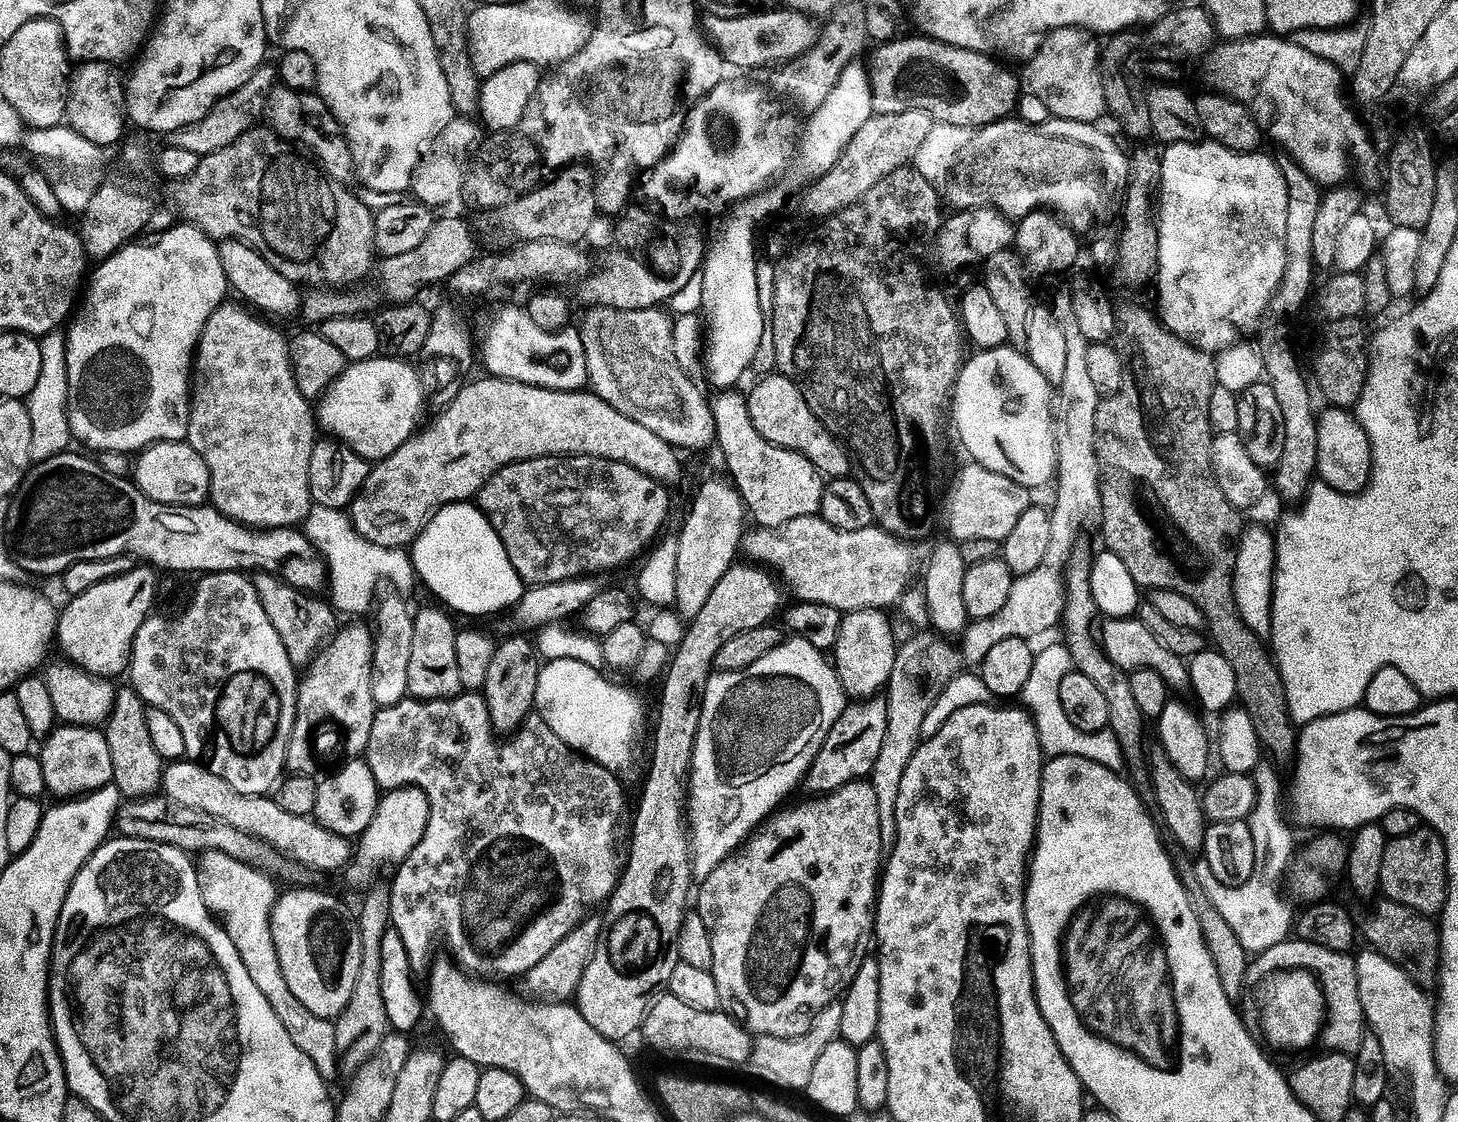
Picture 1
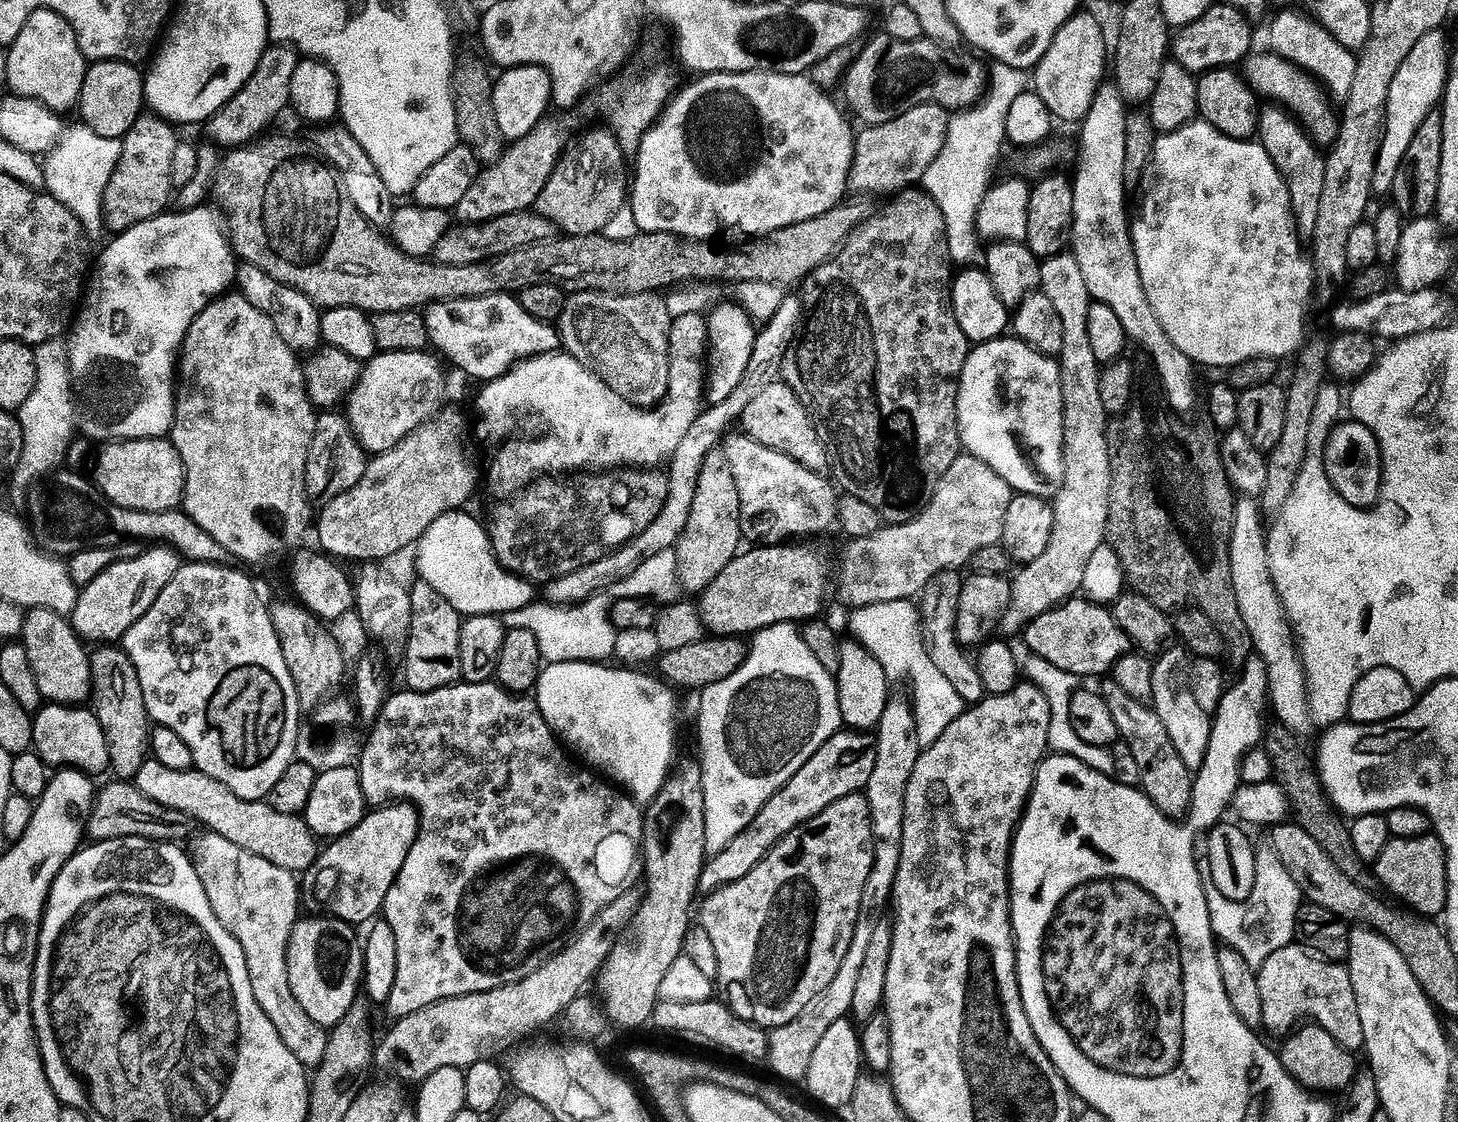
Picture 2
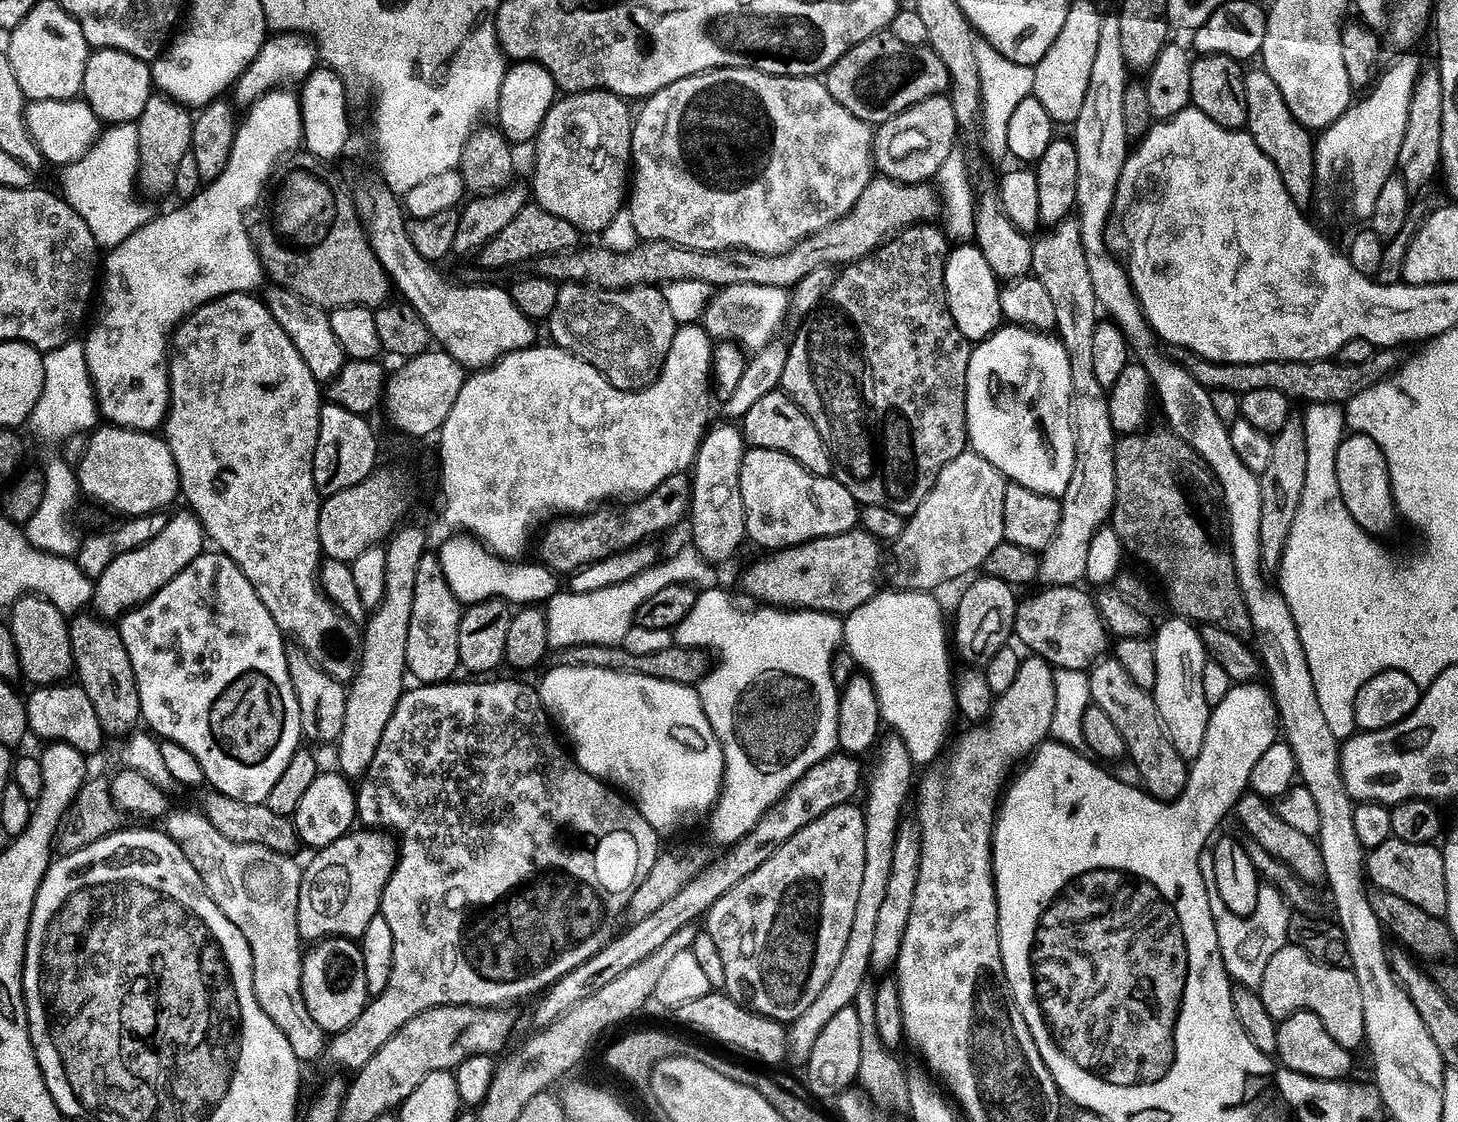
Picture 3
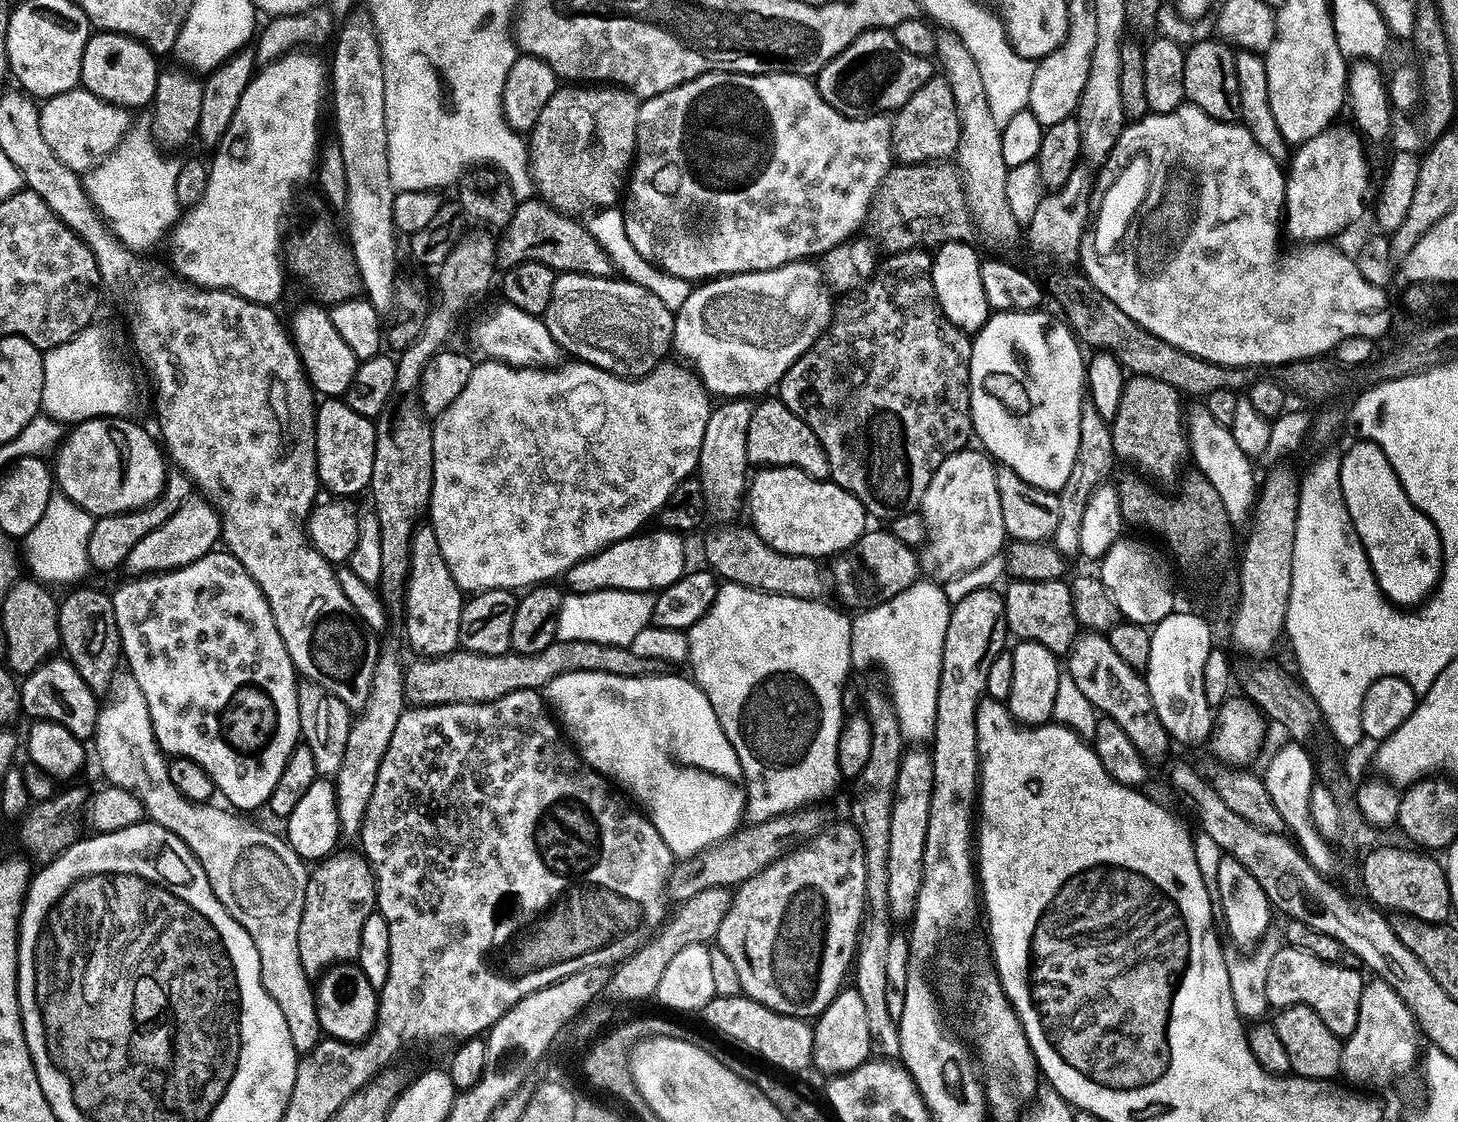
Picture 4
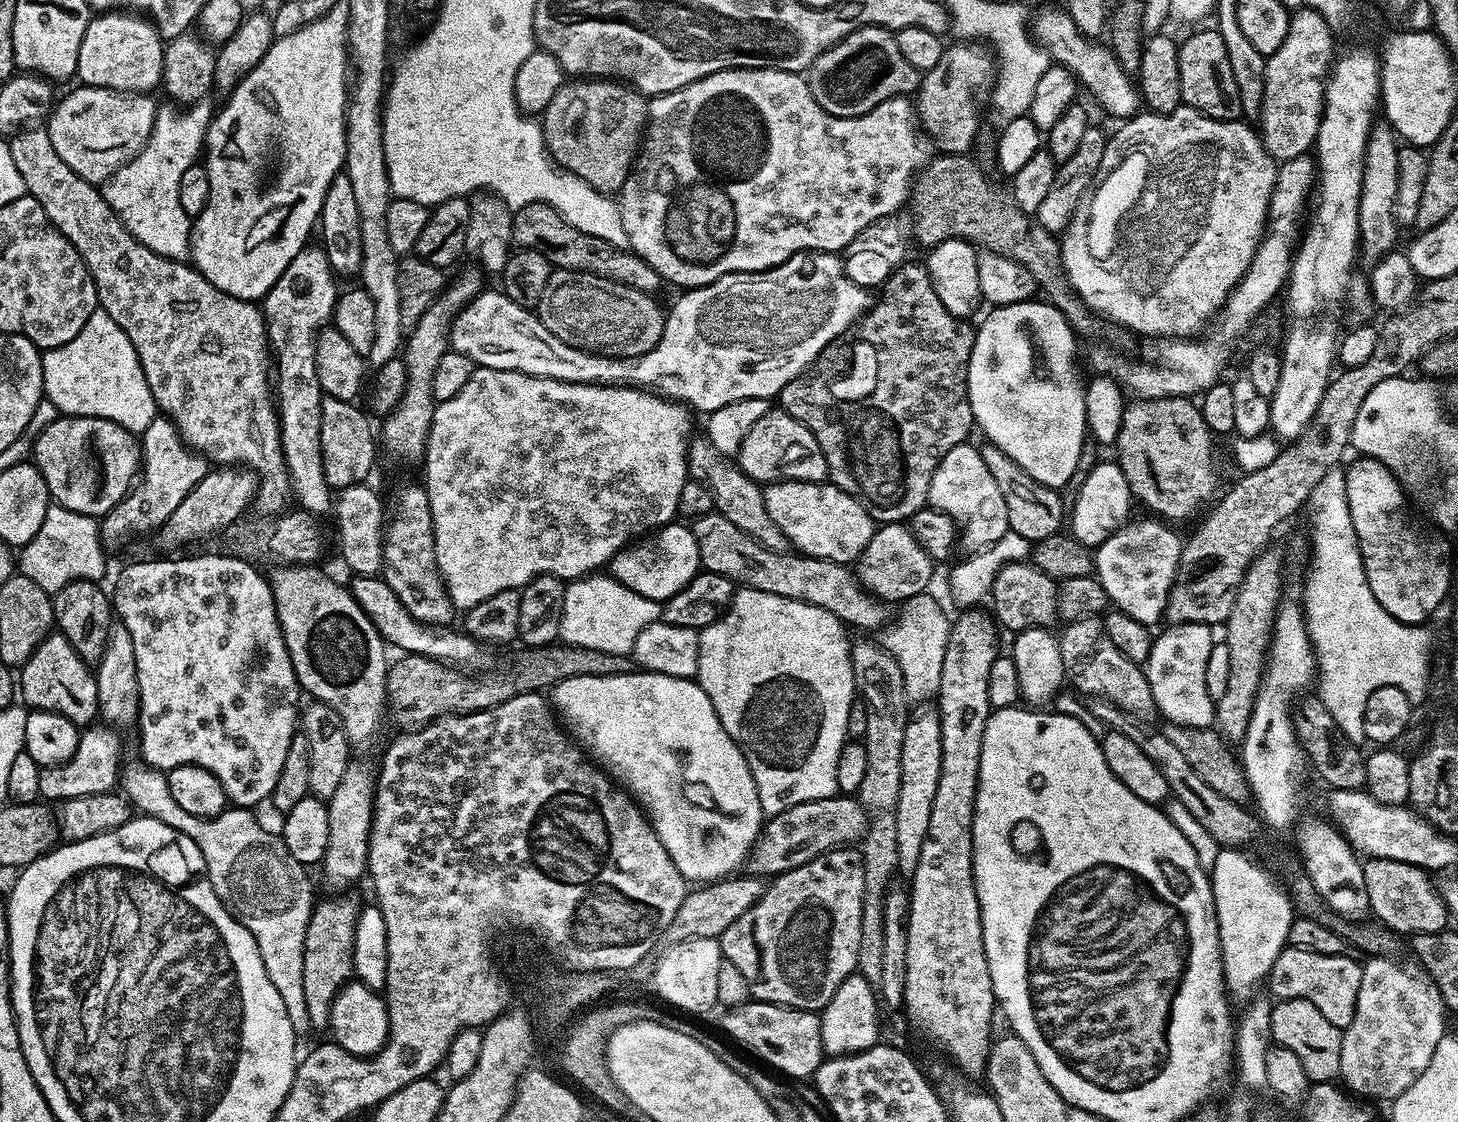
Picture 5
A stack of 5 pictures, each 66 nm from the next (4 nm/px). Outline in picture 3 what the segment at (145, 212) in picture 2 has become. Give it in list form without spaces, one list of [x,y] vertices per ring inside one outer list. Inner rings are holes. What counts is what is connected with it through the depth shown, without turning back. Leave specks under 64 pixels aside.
[[[153,94],[150,102],[146,102],[146,110],[142,110],[137,123],[140,147],[138,184],[141,189],[148,188],[152,196],[164,196],[175,189],[178,166],[192,151],[193,121],[193,113],[168,95]]]

